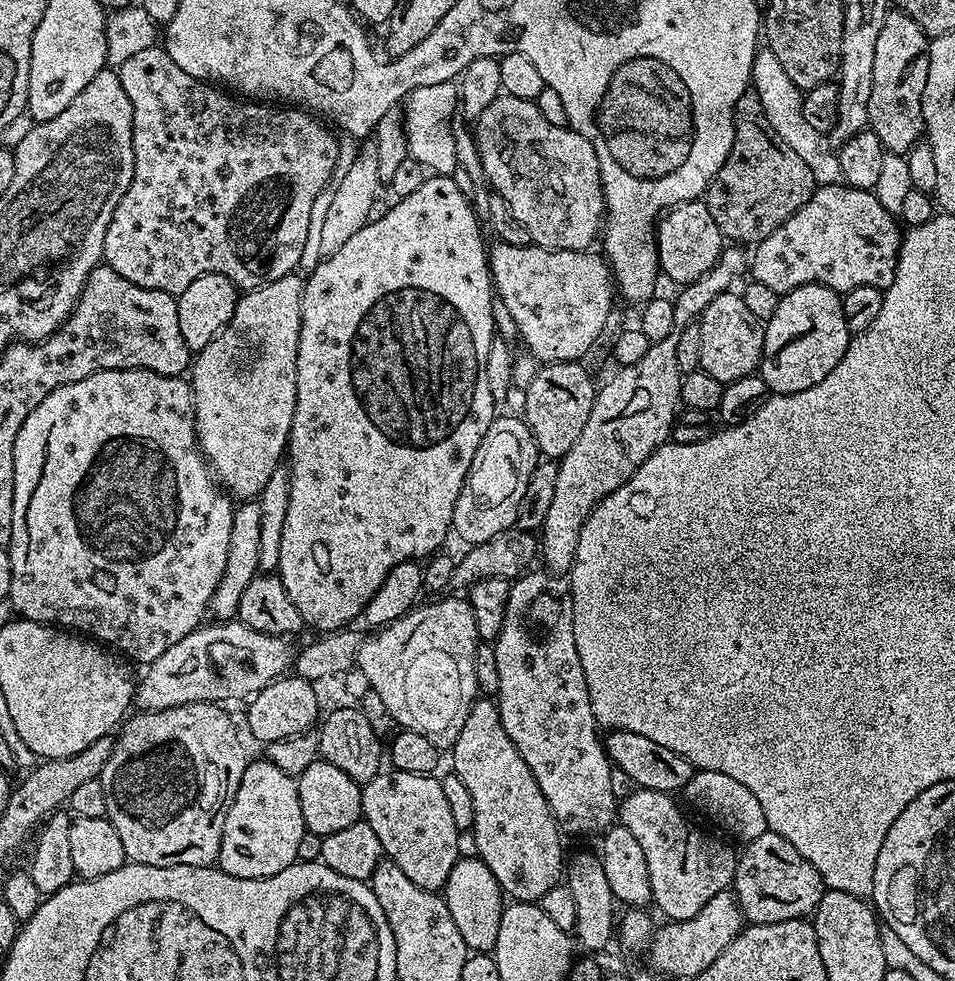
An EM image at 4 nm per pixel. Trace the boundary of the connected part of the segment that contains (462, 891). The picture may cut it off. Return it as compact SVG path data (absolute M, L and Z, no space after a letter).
M478 858L471 859L457 860L454 870L450 870L450 878L444 884L442 895L450 910L450 918L454 918L454 926L458 926L469 951L488 954L497 944L498 926L506 907L506 896L492 871Z

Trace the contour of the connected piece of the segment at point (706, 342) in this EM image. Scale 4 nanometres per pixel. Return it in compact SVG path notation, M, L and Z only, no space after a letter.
M729 290L718 294L706 306L706 310L698 317L702 330L702 358L699 371L710 374L710 378L718 378L724 385L734 382L743 376L753 375L759 369L760 359L764 353L764 328L761 321L746 310L743 295Z

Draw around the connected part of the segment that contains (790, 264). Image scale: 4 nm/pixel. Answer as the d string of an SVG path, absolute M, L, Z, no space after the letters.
M843 182L817 187L807 202L797 212L790 214L790 218L786 218L786 222L782 222L774 234L755 245L753 252L756 253L750 256L751 279L781 294L807 284L821 284L841 294L858 286L874 286L883 290L894 282L896 263L900 257L902 232L896 229L896 224L897 217L883 208L872 190L850 188Z

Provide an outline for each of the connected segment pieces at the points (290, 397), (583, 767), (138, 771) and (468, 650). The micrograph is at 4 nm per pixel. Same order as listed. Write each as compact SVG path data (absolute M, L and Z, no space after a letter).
M296 274L283 276L274 282L263 284L261 288L245 291L237 299L236 309L230 318L230 322L226 322L224 329L202 351L195 353L190 364L190 383L192 385L192 402L196 409L196 438L199 451L202 453L203 459L210 465L215 479L217 476L225 484L223 487L240 502L251 501L253 498L259 497L262 486L266 486L270 474L277 472L286 456L288 432L292 429L294 406L296 405L296 359L298 358L298 338L300 337L300 298L304 295L304 280L298 277L299 275Z
M547 570L532 571L525 571L511 581L506 614L494 641L500 679L500 721L526 766L530 766L530 774L534 774L534 782L538 782L538 790L542 790L557 825L565 833L577 832L580 836L588 836L591 832L603 834L617 819L618 795L612 789L614 765L608 759L602 736L596 733L596 715L586 686L586 674L582 670L582 658L578 658L574 642L572 594L559 575Z
M213 702L211 704L183 704L161 712L140 710L135 713L136 717L133 715L119 729L120 737L118 735L115 737L110 758L104 769L101 770L98 779L102 782L102 790L106 790L106 819L112 823L114 830L118 830L118 838L122 838L122 850L131 863L158 866L159 868L166 866L206 868L217 863L222 842L222 830L226 826L226 814L234 802L234 794L238 794L238 782L242 782L242 774L250 762L250 755L248 756L247 750L244 749L244 744L240 741L240 736L236 733L231 718L220 708L223 707L219 703Z
M444 598L433 599L436 600L433 604L421 603L405 616L399 616L391 624L383 625L377 631L380 632L377 636L368 636L360 647L355 663L369 679L371 691L382 698L386 710L390 710L393 721L401 729L422 734L422 738L430 738L436 748L448 750L458 738L468 711L478 699L474 674L478 637L474 610L467 599L440 599Z

